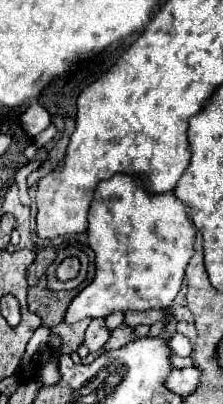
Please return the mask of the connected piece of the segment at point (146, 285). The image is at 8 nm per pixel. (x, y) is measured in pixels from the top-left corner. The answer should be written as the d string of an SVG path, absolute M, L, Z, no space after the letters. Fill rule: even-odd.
M116 174L102 180L102 184L96 188L88 214L88 246L96 254L96 278L72 300L64 322L76 324L84 318L106 318L116 310L166 310L182 286L186 264L194 252L194 232L196 228L190 214L174 192L150 194L144 190L140 180L126 174Z

